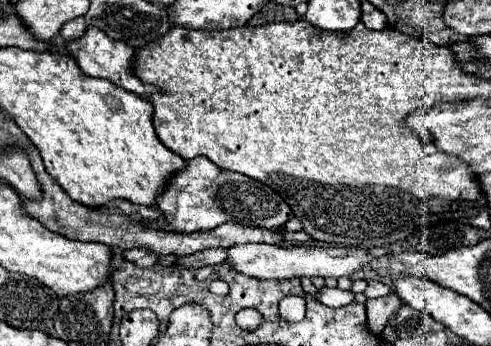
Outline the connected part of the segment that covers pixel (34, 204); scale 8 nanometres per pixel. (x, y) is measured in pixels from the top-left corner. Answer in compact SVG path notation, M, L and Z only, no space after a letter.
M29 143L23 149L31 161L31 167L37 175L39 187L41 187L41 199L25 199L21 197L21 207L27 211L27 215L39 219L45 227L49 227L55 233L61 233L65 237L71 239L81 239L81 241L97 241L97 243L105 243L109 247L121 247L121 249L133 249L133 247L147 247L159 255L191 255L209 247L233 247L239 243L271 243L271 245L279 245L283 241L281 231L269 231L269 229L259 229L259 227L243 227L237 223L223 223L211 231L195 231L195 233L175 233L175 231L159 231L159 229L151 229L145 227L141 221L137 220L136 215L142 216L140 219L144 221L156 220L163 213L155 207L146 207L131 203L127 200L117 199L111 201L109 205L103 207L87 207L81 205L77 201L73 201L45 171L43 163L41 163L41 155L39 151Z

